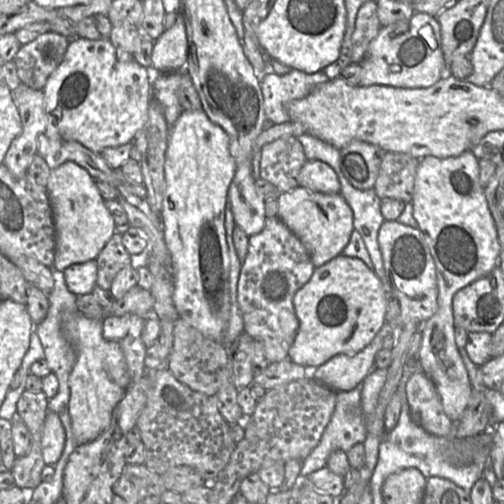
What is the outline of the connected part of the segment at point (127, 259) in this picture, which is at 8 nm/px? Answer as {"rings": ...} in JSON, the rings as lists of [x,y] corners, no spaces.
{"rings":[[[115,232],[97,258],[97,285],[109,290],[117,273],[131,265],[132,257],[122,243],[122,234]]]}

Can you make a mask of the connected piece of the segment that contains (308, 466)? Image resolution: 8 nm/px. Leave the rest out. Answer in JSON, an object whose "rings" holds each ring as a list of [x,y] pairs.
{"rings":[[[361,384],[349,391],[339,391],[331,419],[323,435],[303,461],[300,476],[327,467],[330,454],[336,450],[347,452],[356,443],[364,443],[367,436],[361,407]]]}

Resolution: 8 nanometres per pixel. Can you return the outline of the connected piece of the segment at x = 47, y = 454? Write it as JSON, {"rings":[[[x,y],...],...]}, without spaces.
{"rings":[[[48,411],[41,436],[42,456],[46,465],[57,463],[63,452],[65,441],[65,429],[59,415]]]}

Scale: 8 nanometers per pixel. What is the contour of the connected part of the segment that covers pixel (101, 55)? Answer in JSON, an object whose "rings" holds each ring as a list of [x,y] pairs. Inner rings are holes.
{"rings":[[[71,40],[63,61],[42,89],[45,134],[49,138],[77,141],[96,153],[132,142],[147,121],[151,70],[138,64],[132,56],[122,56],[110,40]]]}

